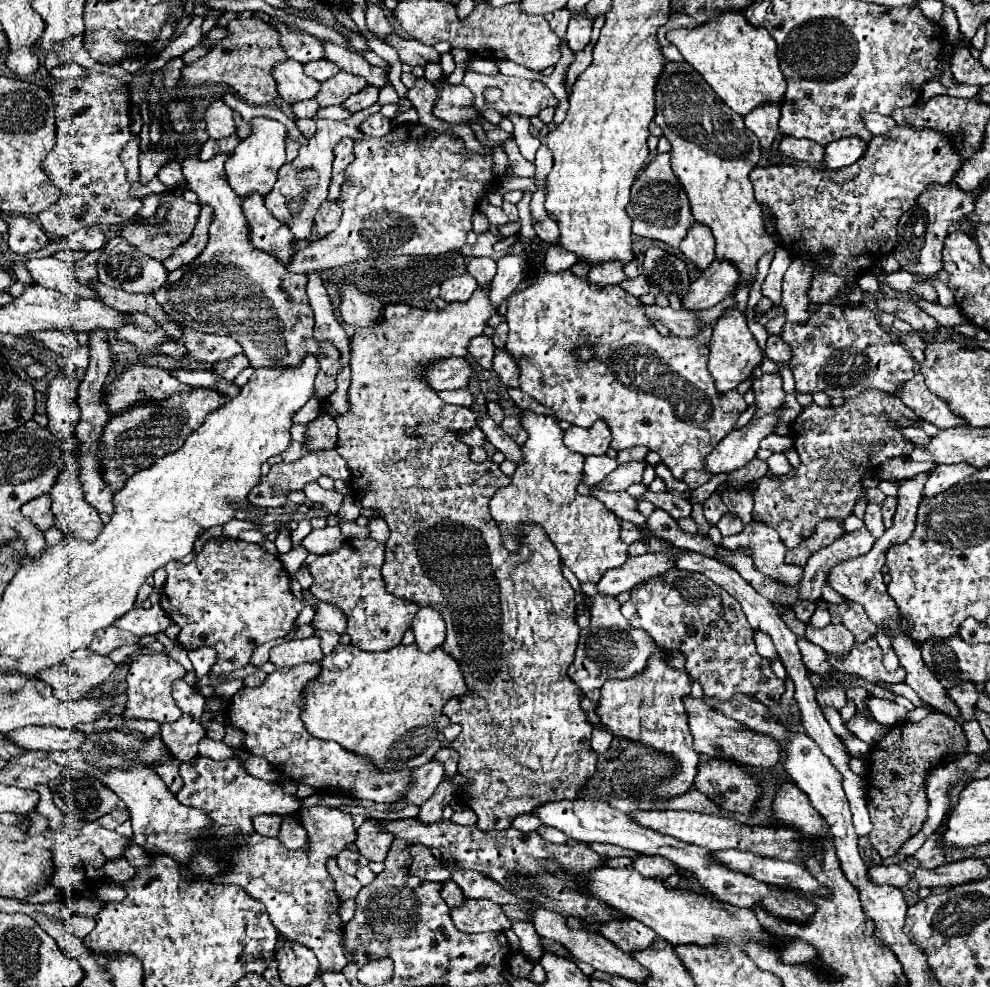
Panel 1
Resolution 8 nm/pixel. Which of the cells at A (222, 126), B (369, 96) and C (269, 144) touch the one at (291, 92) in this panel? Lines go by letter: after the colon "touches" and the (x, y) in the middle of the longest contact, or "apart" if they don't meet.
A: apart
B: apart
C: apart

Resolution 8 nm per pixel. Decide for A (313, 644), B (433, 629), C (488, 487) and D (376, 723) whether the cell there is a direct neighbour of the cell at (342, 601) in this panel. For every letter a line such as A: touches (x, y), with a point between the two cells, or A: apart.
A: apart
B: touches (414, 617)
C: touches (385, 584)
D: touches (373, 651)

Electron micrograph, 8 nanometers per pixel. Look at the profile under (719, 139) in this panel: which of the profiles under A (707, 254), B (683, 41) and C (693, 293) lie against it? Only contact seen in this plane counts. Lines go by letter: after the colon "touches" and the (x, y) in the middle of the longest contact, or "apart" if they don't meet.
A: touches (710, 234)
B: touches (712, 88)
C: touches (732, 264)

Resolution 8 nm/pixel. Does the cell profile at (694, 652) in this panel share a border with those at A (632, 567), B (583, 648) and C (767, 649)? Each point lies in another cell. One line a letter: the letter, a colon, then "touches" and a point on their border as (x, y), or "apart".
A: touches (653, 577)
B: touches (638, 627)
C: touches (757, 650)

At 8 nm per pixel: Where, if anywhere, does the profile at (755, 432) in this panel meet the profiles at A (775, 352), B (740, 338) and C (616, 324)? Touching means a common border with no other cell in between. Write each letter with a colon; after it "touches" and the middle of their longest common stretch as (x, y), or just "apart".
A: apart
B: apart
C: touches (714, 447)

